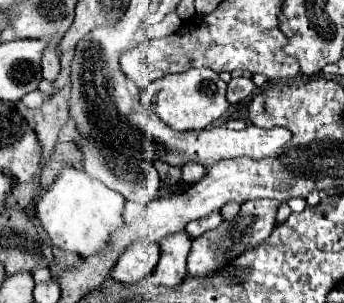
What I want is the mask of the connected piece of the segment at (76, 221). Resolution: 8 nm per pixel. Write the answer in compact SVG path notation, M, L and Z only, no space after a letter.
M69 165L57 173L49 189L37 199L35 207L43 229L57 247L79 253L81 257L89 257L99 253L107 245L109 233L123 225L123 203L123 195L89 177L83 169Z

